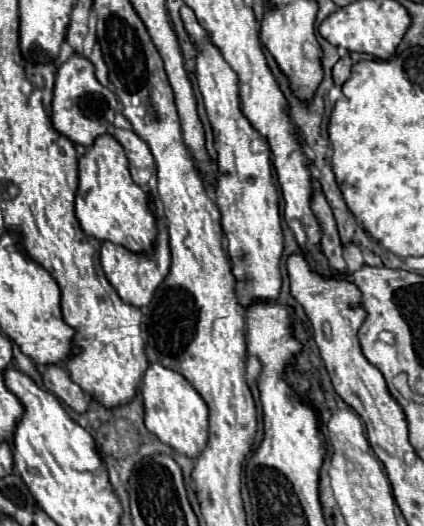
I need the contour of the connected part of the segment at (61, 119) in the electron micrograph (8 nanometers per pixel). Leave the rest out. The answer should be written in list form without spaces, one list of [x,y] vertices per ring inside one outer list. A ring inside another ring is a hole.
[[[74,52],[70,56],[70,60],[66,60],[56,70],[54,100],[52,100],[52,124],[58,132],[68,136],[72,142],[90,146],[96,136],[108,132],[108,128],[114,124],[116,110],[118,110],[116,94],[98,82],[98,78],[94,74],[94,64],[86,56]]]

